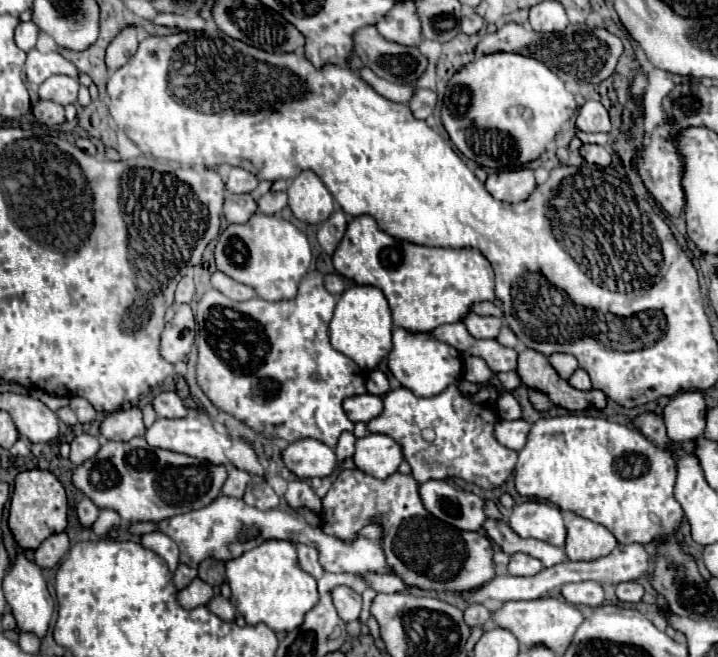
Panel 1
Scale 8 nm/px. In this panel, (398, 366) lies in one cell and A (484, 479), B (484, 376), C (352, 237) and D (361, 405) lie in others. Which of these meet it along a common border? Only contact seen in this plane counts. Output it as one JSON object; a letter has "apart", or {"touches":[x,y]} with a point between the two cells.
{"A":{"touches":[428,396]},"B":{"touches":[463,367]},"C":{"touches":[412,331]},"D":"apart"}

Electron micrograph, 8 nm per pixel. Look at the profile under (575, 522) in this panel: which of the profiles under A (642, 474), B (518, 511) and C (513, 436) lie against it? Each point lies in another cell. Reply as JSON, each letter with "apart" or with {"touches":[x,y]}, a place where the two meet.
{"A":{"touches":[596,523]},"B":{"touches":[565,532]},"C":"apart"}

